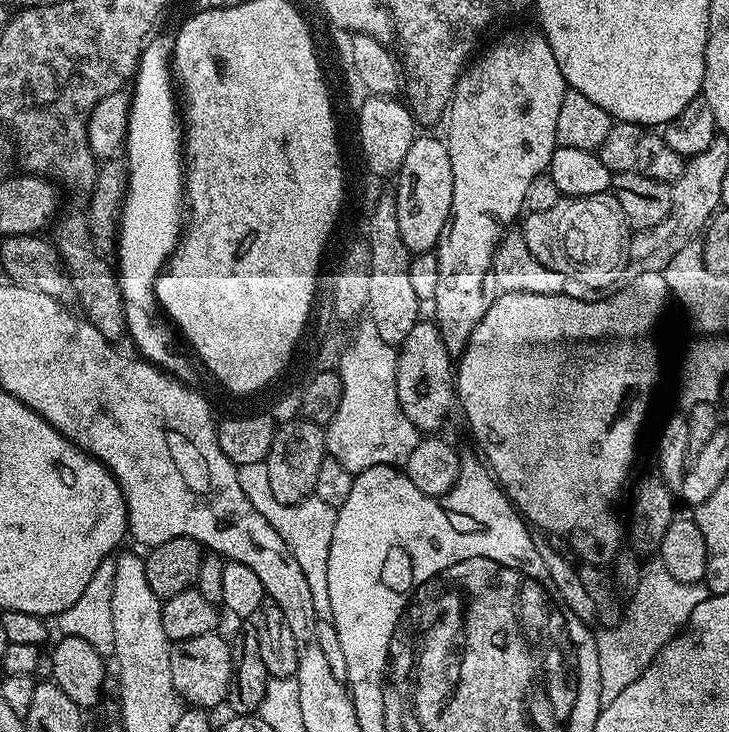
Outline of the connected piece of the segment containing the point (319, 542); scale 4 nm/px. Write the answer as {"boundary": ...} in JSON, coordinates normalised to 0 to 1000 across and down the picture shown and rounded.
{"boundary":[[[343,631],[325,638],[326,664],[332,664],[332,675],[343,680],[348,697],[381,724],[381,735],[392,740],[398,757],[403,757],[409,775],[414,777],[420,796],[425,799],[425,813],[431,821],[431,833],[435,847],[454,847],[453,833],[453,801],[450,799],[450,775],[453,773],[453,740],[458,735],[458,713],[461,712],[461,695],[447,691],[431,675],[421,678],[418,683],[407,689],[388,689],[376,680],[370,669],[370,648],[364,631]]]}

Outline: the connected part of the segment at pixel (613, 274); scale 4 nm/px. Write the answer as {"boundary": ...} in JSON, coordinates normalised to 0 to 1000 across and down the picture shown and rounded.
{"boundary":[[[838,265],[770,268],[754,287],[724,290],[717,301],[722,336],[727,336],[727,347],[743,363],[765,369],[775,380],[793,378],[811,393],[834,396],[852,387],[850,376],[855,378],[861,365],[864,307],[859,292],[853,292],[853,281]]]}

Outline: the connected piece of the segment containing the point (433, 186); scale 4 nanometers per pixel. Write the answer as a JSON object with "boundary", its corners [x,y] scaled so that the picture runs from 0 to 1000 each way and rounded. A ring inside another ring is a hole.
{"boundary":[[[572,184],[571,191],[562,199],[557,217],[549,228],[551,238],[542,242],[543,262],[540,261],[540,277],[546,292],[546,320],[551,320],[551,331],[558,336],[561,346],[590,344],[604,328],[606,314],[615,306],[617,292],[617,276],[623,270],[623,232],[617,232],[617,210],[615,198],[608,190],[598,186]]]}

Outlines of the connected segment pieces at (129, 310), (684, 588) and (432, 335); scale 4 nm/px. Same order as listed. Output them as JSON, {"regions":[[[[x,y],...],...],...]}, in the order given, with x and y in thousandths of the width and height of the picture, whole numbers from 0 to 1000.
{"regions":[[[[213,49],[199,59],[192,74],[192,90],[184,105],[187,126],[180,127],[181,154],[176,158],[173,193],[176,254],[163,302],[162,381],[169,404],[171,449],[192,478],[191,485],[240,514],[247,523],[267,529],[272,525],[267,503],[252,485],[236,481],[236,459],[217,434],[214,378],[250,321],[250,269],[255,262],[255,240],[250,234],[250,180],[241,176],[241,142],[236,138],[233,55],[232,51],[229,55],[225,49]]],[[[909,773],[885,780],[875,806],[860,821],[849,852],[844,858],[829,858],[816,865],[823,917],[824,963],[842,959],[864,932],[870,932],[897,904],[897,899],[942,852],[947,839],[974,813],[971,799],[962,795],[930,795]]],[[[586,434],[578,436],[557,456],[546,473],[543,488],[543,531],[546,555],[571,583],[576,593],[598,593],[605,587],[615,561],[623,557],[627,545],[626,516],[623,512],[623,488],[615,482],[606,467],[601,445]]]]}

